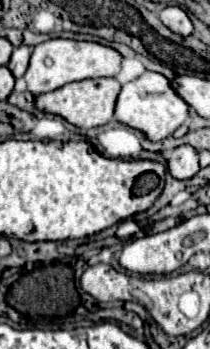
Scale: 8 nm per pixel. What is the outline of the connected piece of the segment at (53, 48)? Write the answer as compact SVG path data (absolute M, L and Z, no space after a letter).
M48 39L34 47L30 55L30 65L24 75L28 91L32 95L54 91L66 83L94 79L94 77L114 77L120 71L120 53L112 47L92 43L92 41L72 41L72 39Z

